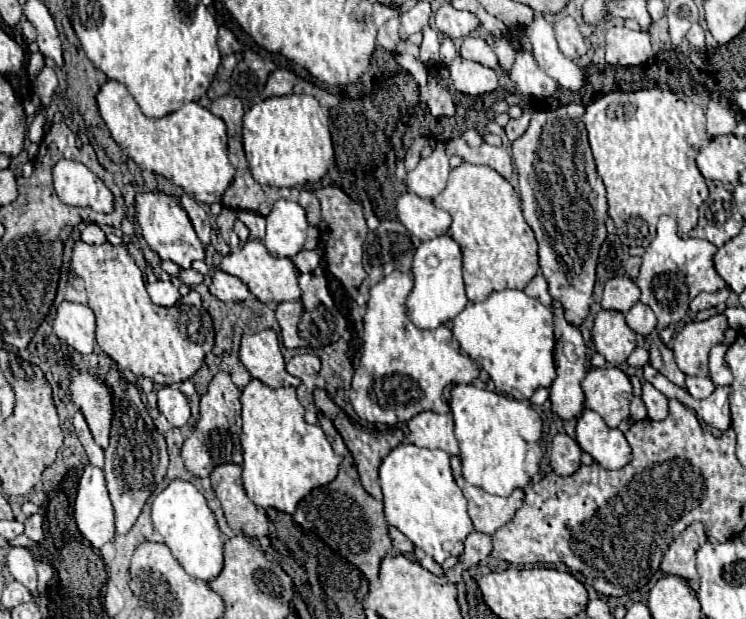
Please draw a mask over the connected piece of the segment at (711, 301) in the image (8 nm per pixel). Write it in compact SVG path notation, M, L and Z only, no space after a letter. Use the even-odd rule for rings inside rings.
M727 287L715 293L701 292L701 294L689 304L689 308L691 308L691 312L697 313L699 310L707 310L707 308L719 306L720 304L726 303L729 294L730 289Z

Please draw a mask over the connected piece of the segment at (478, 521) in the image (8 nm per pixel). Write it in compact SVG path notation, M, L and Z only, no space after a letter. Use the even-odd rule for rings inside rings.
M469 484L463 486L463 494L469 502L469 518L473 520L475 530L483 534L495 534L497 528L507 524L521 506L523 496L521 490L515 490L511 496L501 498Z

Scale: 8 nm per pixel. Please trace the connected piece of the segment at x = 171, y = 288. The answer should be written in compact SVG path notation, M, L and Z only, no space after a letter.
M157 280L155 284L149 284L147 286L147 292L151 296L151 300L157 304L157 306L173 306L181 294L179 290L175 288L175 284L171 282L163 282L163 280Z

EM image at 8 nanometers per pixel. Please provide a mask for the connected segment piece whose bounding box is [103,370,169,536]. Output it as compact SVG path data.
M111 370L105 374L107 384L113 388L113 404L115 404L115 418L111 424L111 444L105 450L105 478L109 496L115 508L115 534L127 534L131 526L135 524L143 504L153 494L153 490L147 490L147 480L163 480L167 470L167 448L163 434L157 432L157 428L151 424L147 410L141 402L139 388L135 384L127 384L117 370Z

